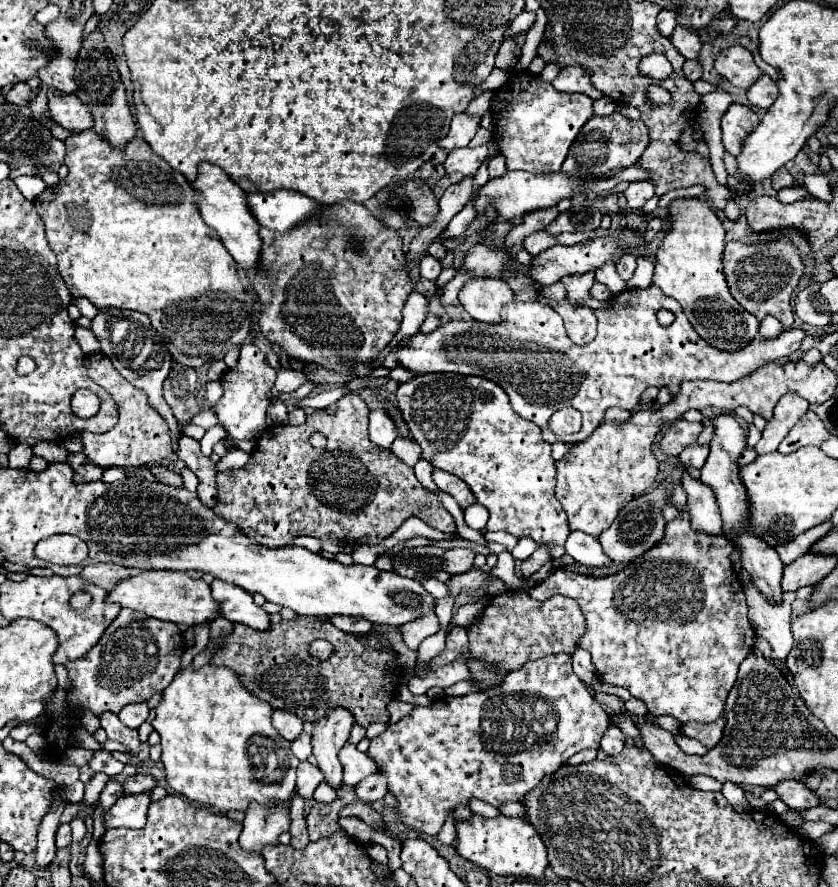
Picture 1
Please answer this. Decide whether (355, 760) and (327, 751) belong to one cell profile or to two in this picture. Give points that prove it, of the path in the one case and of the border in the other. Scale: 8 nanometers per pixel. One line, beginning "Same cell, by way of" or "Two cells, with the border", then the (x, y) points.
Two cells, with the border (343, 784), (342, 765), (340, 764), (338, 754), (339, 749), (342, 749), (343, 745), (349, 740)

